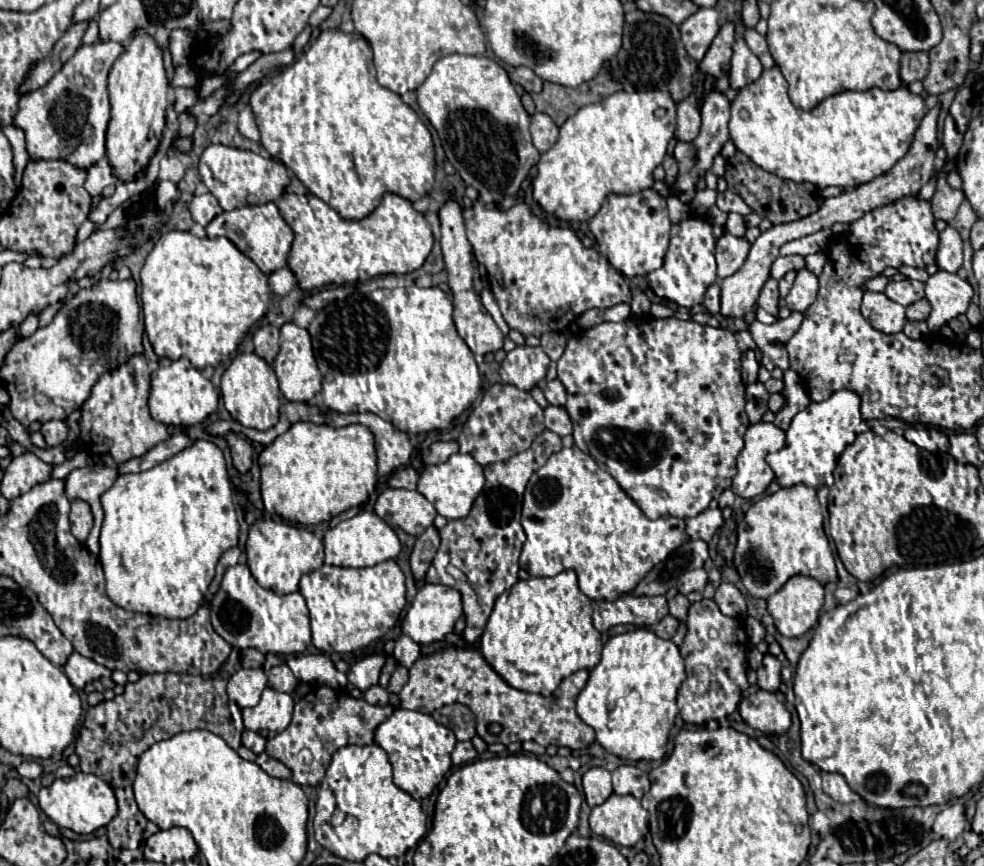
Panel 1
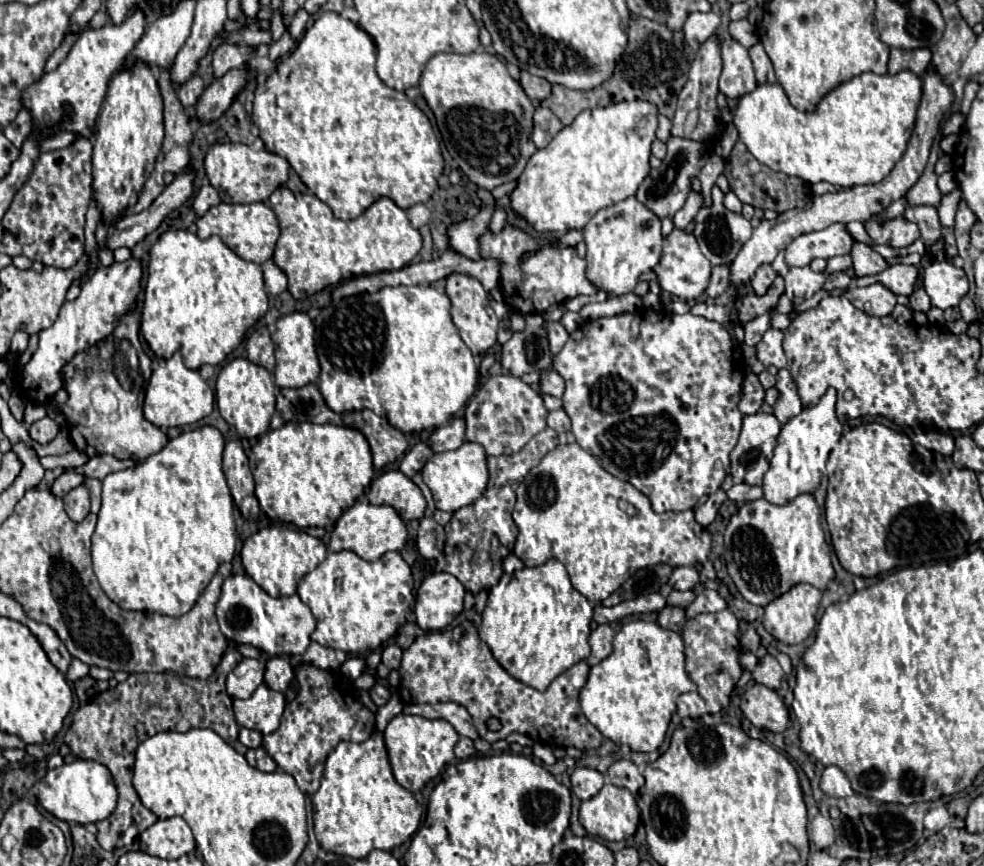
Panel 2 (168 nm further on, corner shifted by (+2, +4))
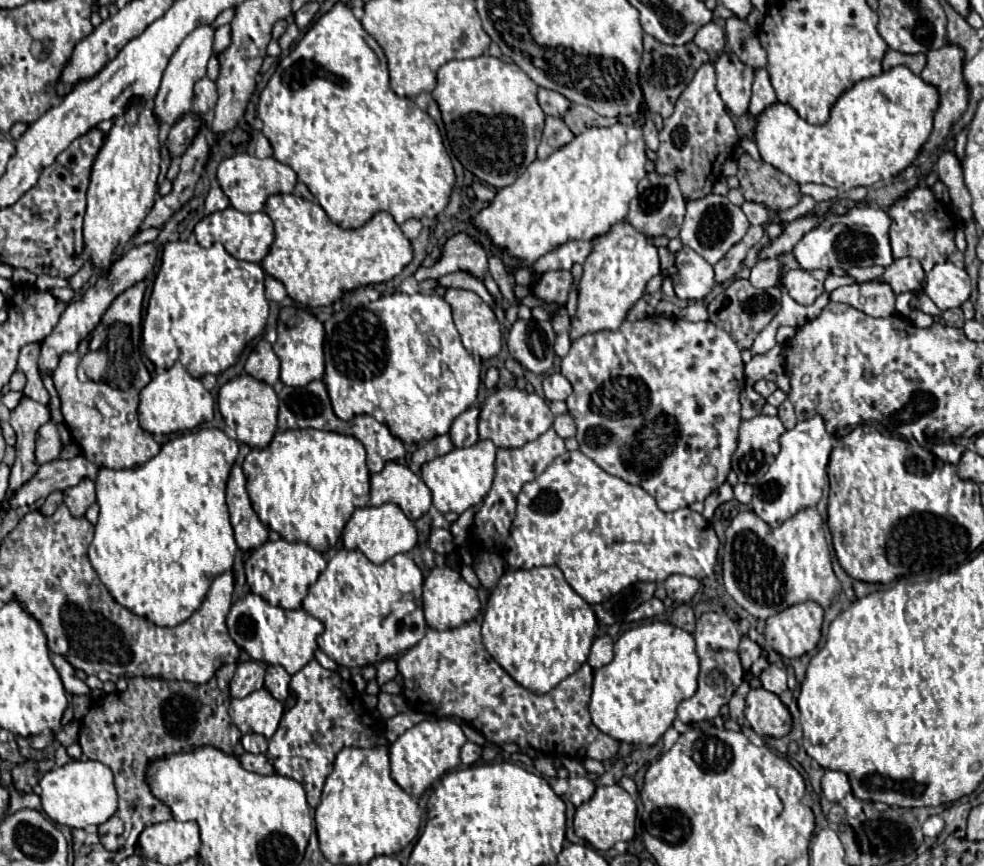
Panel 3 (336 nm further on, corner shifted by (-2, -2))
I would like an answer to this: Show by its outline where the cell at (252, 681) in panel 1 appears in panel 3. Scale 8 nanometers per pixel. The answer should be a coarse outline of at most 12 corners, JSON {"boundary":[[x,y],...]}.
{"boundary":[[241,661],[229,684],[243,699],[263,689],[265,665]]}

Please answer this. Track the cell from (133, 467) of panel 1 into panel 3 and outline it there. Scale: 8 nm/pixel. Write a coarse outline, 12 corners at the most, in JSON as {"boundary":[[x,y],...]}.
{"boundary":[[83,455],[39,467],[9,501],[31,505],[83,479],[95,481],[99,467]]}

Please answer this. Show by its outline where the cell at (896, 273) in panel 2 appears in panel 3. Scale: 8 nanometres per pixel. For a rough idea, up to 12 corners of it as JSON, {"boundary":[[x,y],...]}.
{"boundary":[[895,259],[883,279],[899,295],[919,291],[923,267],[917,259]]}

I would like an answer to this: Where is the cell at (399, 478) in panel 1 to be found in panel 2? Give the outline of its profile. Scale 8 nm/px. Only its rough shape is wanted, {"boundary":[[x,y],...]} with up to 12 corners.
{"boundary":[[417,443],[399,463],[413,477],[433,455],[427,443]]}

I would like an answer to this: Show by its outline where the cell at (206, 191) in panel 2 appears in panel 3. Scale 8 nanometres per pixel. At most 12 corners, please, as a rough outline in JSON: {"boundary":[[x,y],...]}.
{"boundary":[[211,187],[205,197],[205,215],[227,209],[227,195]]}

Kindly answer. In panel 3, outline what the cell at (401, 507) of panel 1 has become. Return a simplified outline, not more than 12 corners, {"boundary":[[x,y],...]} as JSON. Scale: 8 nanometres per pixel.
{"boundary":[[399,463],[371,475],[371,505],[395,503],[417,521],[431,491]]}

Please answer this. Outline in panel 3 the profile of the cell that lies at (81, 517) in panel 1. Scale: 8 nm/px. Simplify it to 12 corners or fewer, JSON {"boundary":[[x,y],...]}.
{"boundary":[[83,479],[65,491],[65,505],[83,517],[95,503],[95,483]]}

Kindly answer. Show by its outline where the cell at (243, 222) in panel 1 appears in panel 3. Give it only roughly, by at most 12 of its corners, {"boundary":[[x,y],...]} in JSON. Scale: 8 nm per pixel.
{"boundary":[[233,207],[195,225],[197,243],[261,263],[275,241],[265,211]]}

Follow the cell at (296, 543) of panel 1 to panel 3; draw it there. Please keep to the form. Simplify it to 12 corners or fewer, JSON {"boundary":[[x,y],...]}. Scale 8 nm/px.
{"boundary":[[267,541],[245,561],[249,589],[299,609],[327,567],[301,541]]}

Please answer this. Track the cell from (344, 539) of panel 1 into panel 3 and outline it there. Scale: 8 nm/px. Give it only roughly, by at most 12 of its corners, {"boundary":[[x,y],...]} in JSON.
{"boundary":[[393,503],[357,509],[343,545],[371,563],[417,543],[413,521]]}

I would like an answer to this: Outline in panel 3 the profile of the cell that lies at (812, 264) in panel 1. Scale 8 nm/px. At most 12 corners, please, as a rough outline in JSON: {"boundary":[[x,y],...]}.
{"boundary":[[827,273],[825,289],[833,291],[837,287],[857,283],[853,277]]}

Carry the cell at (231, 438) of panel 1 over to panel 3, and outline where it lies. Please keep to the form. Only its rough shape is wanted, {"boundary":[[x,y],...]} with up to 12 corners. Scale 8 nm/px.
{"boundary":[[241,463],[227,481],[235,541],[249,551],[269,529],[253,511]]}

